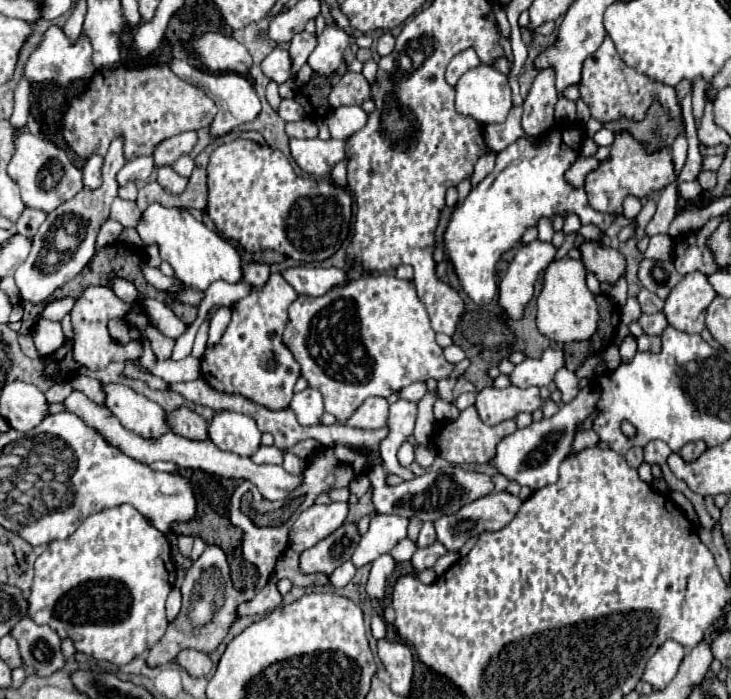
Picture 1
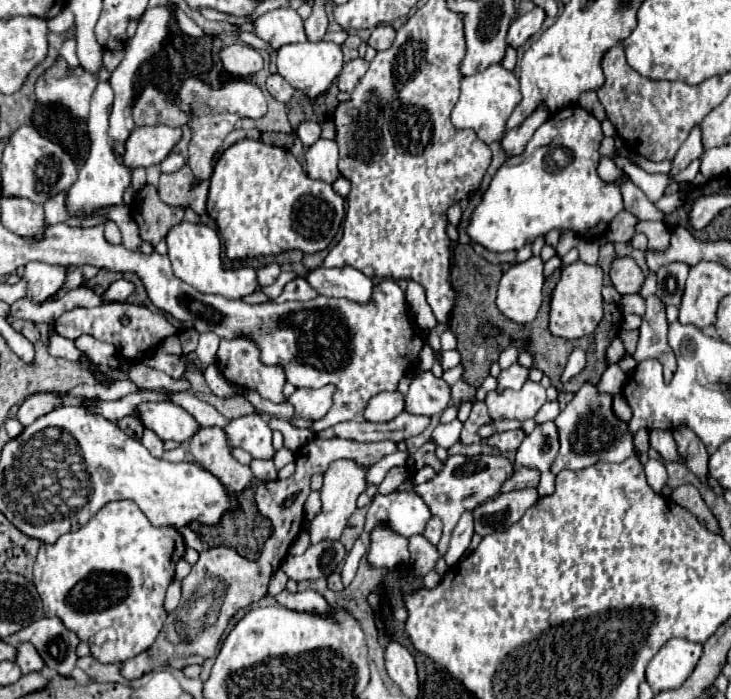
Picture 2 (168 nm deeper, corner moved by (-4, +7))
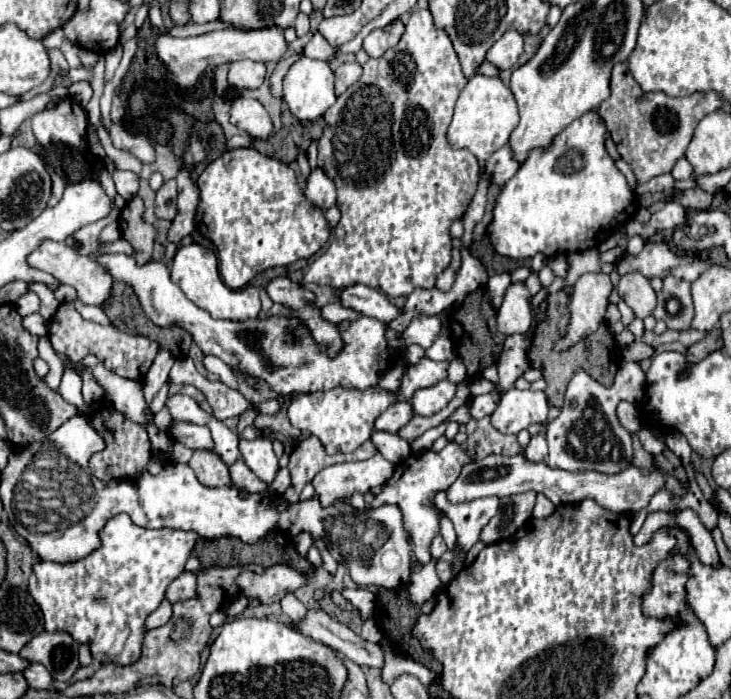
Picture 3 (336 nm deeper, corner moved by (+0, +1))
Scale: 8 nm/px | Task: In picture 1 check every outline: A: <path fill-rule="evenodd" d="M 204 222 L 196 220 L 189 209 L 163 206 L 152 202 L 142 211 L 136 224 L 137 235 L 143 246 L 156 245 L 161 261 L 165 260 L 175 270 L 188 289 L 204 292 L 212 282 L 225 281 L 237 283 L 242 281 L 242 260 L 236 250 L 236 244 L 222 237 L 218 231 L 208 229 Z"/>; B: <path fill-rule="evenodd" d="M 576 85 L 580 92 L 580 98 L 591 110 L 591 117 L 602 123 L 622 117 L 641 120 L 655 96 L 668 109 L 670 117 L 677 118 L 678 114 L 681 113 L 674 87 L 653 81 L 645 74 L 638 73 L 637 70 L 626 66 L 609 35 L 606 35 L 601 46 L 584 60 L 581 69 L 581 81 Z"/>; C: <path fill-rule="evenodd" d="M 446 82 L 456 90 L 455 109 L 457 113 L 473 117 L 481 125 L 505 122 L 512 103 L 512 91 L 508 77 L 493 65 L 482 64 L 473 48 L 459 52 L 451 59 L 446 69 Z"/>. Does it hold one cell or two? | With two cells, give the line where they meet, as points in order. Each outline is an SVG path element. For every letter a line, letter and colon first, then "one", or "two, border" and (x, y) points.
A: one
B: one
C: two, border (481, 63), (471, 67), (454, 84), (454, 87)

